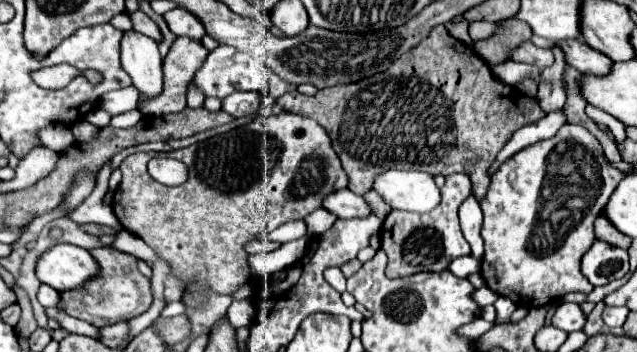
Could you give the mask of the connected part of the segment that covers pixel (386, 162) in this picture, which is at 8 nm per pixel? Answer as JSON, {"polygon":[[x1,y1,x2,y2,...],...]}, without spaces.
{"polygon":[[445,24,435,26,429,38,419,42,413,50,403,54,397,62,391,64,389,70,381,74,355,84,323,88,315,96,289,92,277,98,277,104,287,112,297,112,313,118,327,130,333,148,349,176,349,188,355,194,363,194,369,188,371,178,391,168,423,170,433,176,467,172,473,182,473,196,477,198,477,202,485,198,485,188,489,188,491,182,489,168,493,166,499,150,509,142,511,134,515,134,515,130,519,130,521,126,527,126,545,116,535,98,527,100,527,96,521,94,517,88,499,82,493,76,489,64,483,62,463,42,453,38]]}

